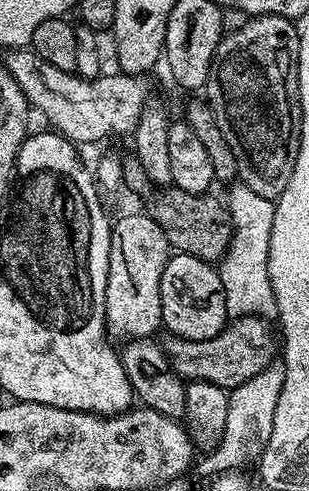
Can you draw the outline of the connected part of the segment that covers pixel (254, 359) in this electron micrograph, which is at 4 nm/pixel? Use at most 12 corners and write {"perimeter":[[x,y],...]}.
{"perimeter":[[263,317],[230,320],[196,341],[166,336],[182,381],[232,391],[274,364]]}

